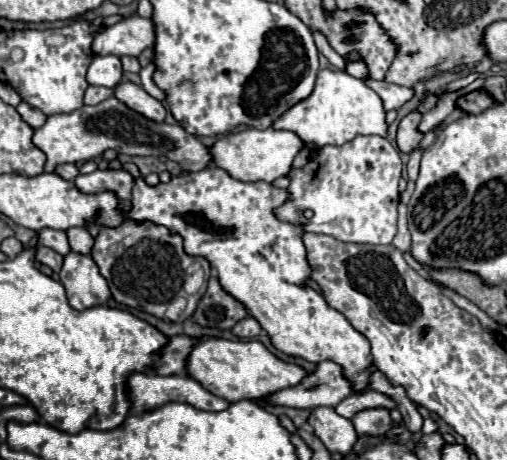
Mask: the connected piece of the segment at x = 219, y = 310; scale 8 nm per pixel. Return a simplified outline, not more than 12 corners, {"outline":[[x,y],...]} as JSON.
{"outline":[[213,273],[193,319],[231,329],[249,313]]}

